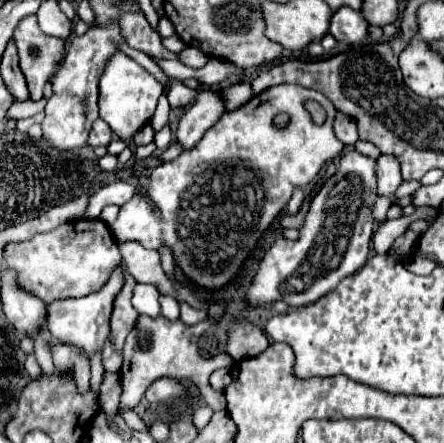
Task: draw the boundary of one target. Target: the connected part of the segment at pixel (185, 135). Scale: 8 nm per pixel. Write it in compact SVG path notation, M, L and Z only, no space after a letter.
M201 90L193 106L189 106L189 110L179 120L179 128L177 128L179 146L183 150L193 148L201 140L205 130L219 120L221 112L225 112L225 108L219 90Z

